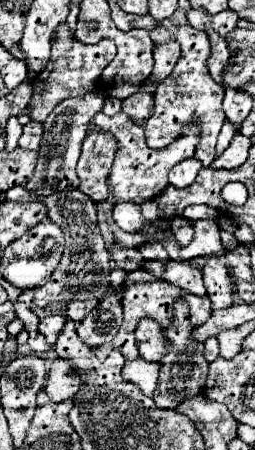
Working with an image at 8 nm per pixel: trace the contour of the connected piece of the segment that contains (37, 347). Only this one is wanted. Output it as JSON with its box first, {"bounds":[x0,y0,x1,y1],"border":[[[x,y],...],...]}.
{"bounds":[28,329,52,353],"border":[[[30,329],[28,347],[30,347],[34,353],[46,353],[48,349],[52,349],[52,345],[50,345],[48,341],[44,341],[44,337],[38,333],[38,329]]]}

